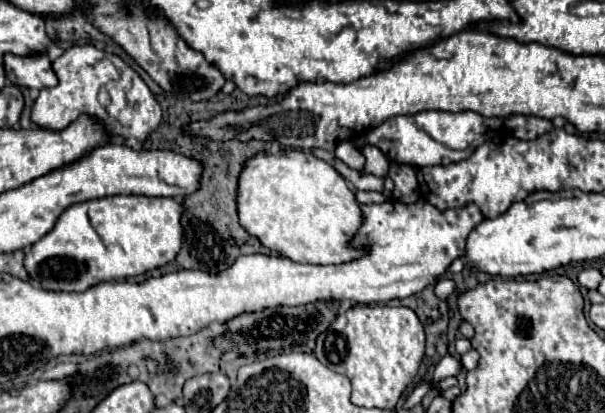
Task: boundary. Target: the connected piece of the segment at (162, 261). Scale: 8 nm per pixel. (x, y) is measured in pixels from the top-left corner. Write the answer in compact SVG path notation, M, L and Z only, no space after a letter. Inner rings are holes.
M113 195L113 197L103 197L103 199L93 199L93 201L85 201L85 203L75 203L69 209L65 209L61 213L61 217L57 219L55 227L51 233L47 233L41 241L37 241L25 255L25 269L29 271L33 281L39 281L45 289L49 291L87 291L87 287L95 287L95 283L105 283L105 281L119 281L119 279L127 279L127 277L139 277L145 275L157 267L163 267L167 263L171 263L175 259L175 255L179 253L179 247L183 245L183 225L179 221L179 215L183 215L183 203L179 203L177 199L167 199L167 197L143 197L143 195Z

